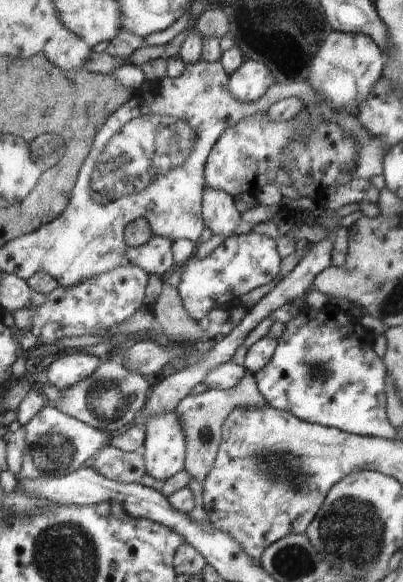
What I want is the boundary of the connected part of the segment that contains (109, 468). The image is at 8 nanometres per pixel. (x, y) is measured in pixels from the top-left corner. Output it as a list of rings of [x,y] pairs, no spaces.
[[[105,445],[95,456],[93,470],[112,481],[140,483],[146,474],[141,451],[123,452],[113,445]]]

